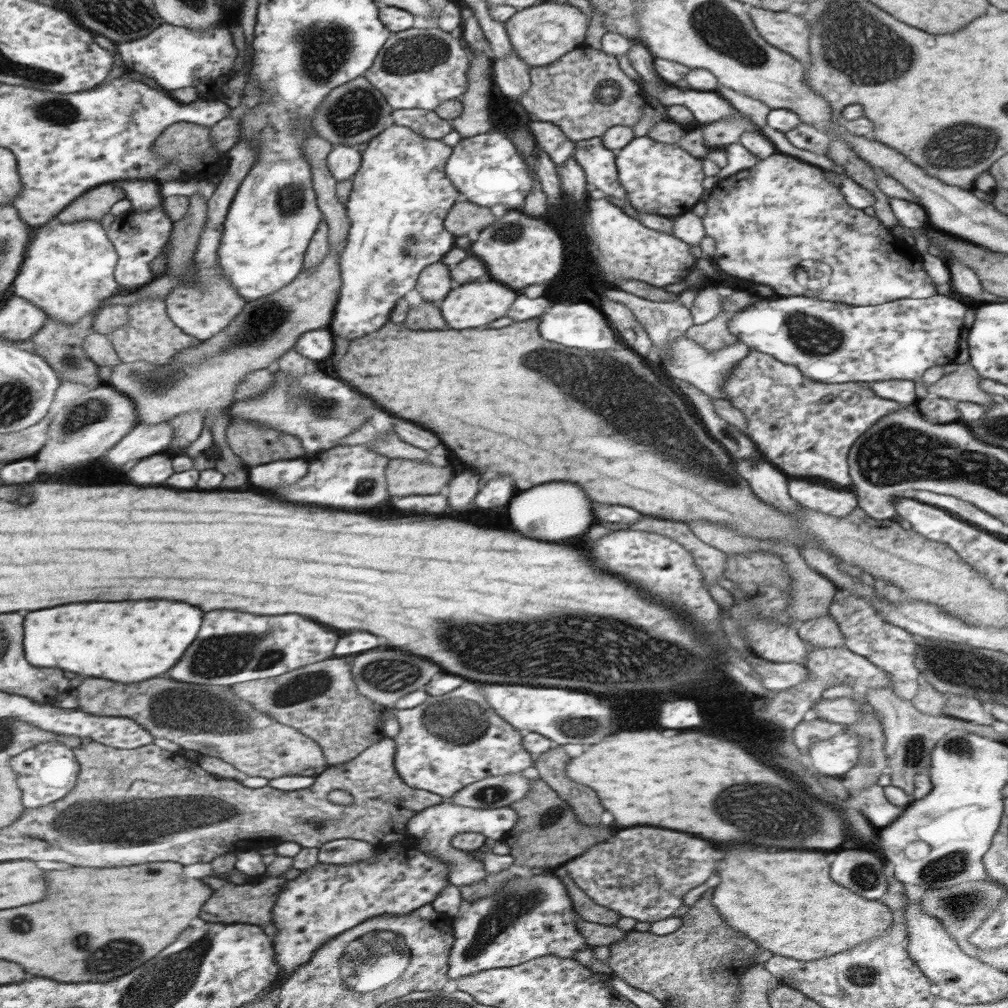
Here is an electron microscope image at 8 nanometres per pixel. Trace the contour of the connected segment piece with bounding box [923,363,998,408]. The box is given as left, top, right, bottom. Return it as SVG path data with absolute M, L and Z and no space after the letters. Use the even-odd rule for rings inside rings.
M959 363L955 371L945 373L937 382L923 385L927 392L933 392L939 398L963 403L972 402L987 408L997 401L998 397L980 390L978 378L978 373L973 367L967 363Z

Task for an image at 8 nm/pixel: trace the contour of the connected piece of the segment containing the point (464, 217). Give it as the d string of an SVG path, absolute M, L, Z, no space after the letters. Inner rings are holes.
M463 198L449 210L447 215L447 228L455 232L455 236L463 236L471 230L481 230L493 222L494 216L488 207L476 205Z

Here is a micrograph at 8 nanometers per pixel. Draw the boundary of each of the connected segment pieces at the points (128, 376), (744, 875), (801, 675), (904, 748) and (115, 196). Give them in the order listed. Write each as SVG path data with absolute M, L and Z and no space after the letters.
M312 130L312 132L308 134L308 138L306 138L306 142L304 142L304 153L308 156L308 159L314 166L314 187L315 190L318 192L319 210L321 210L321 214L323 214L323 219L325 219L325 222L327 222L327 226L329 226L329 254L327 254L325 260L323 260L321 264L318 264L317 266L314 266L310 269L304 268L303 270L301 270L301 274L299 274L299 276L297 276L297 278L295 278L295 280L293 280L291 284L288 284L285 288L282 288L281 291L274 292L273 294L263 297L262 299L257 299L248 302L246 304L246 307L244 308L244 311L239 316L237 316L236 319L233 320L232 323L223 332L216 334L213 338L210 338L209 340L202 341L202 343L197 347L194 346L193 348L188 348L188 350L180 352L180 354L176 356L176 360L174 360L174 362L168 364L167 366L157 366L152 362L147 362L146 360L139 360L135 362L121 363L111 368L112 372L110 374L108 383L112 387L119 389L121 392L127 393L129 396L132 396L132 399L138 404L138 413L140 416L141 425L156 425L165 421L171 422L171 420L173 420L176 416L191 411L201 411L203 413L205 427L206 422L211 419L213 425L213 429L211 429L213 430L213 434L211 435L213 437L213 445L214 447L219 448L221 450L221 459L216 460L215 469L219 470L219 472L223 472L223 475L236 471L243 466L243 462L237 456L235 456L233 452L229 449L229 444L227 444L227 436L225 436L225 432L227 432L227 428L229 428L229 424L231 424L232 420L232 417L228 412L228 408L236 401L237 385L247 375L249 375L250 372L258 371L261 369L272 369L273 367L275 367L279 358L281 358L287 351L290 351L291 349L295 348L296 343L298 342L298 338L302 334L305 334L309 331L327 329L329 328L330 324L332 323L332 320L334 319L334 312L336 311L336 307L338 306L338 300L340 299L340 295L342 294L342 252L346 248L346 243L348 242L350 236L349 232L351 231L352 227L351 219L348 215L346 205L343 204L338 197L338 180L332 175L332 172L330 171L330 166L328 165L328 156L329 153L334 149L334 147L334 143L332 143L330 140L327 140L326 138L323 138L322 136L319 136L315 130Z
M731 846L723 854L723 872L719 872L721 882L713 888L715 900L711 904L717 912L723 912L727 924L745 936L751 936L755 944L772 955L790 957L809 962L829 957L881 937L887 927L891 927L893 914L887 905L878 900L867 900L857 893L837 886L827 876L827 862L821 852L811 850L781 850L763 852L749 846Z
M764 660L755 665L748 663L763 680L763 688L783 690L807 682L808 670L803 664L794 662L771 662Z
M879 687L862 689L864 698L877 714L884 733L884 755L886 758L885 773L890 776L891 784L904 790L911 796L914 791L914 776L917 773L927 772L930 763L930 754L935 743L942 738L946 732L955 730L961 726L963 730L973 730L975 724L947 718L944 716L924 717L913 706L910 700L897 696L892 687Z
M107 183L101 187L95 187L75 199L69 207L64 209L58 216L61 223L72 223L80 220L99 221L109 210L119 202L127 199L127 193L124 188Z

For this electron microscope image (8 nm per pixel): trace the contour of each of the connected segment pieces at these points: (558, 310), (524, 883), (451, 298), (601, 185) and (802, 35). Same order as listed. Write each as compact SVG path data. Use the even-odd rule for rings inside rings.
M553 304L547 312L539 318L539 332L543 332L543 340L563 344L569 348L579 348L581 350L611 350L612 348L625 347L619 343L619 339L613 334L607 325L604 314L601 310L590 304Z
M537 868L535 872L529 876L515 875L507 879L498 891L469 902L467 912L461 914L453 924L454 944L451 945L447 968L449 980L462 979L492 968L514 967L548 955L571 959L577 951L581 951L581 947L585 947L583 936L575 930L575 919L578 916L567 888L555 876L554 870Z
M467 282L467 284L461 284L459 288L450 290L443 298L439 310L441 310L441 316L445 318L446 324L455 330L461 330L461 328L483 326L483 324L489 324L489 322L505 316L507 308L511 306L513 300L515 300L515 292L497 282Z
M600 137L574 142L572 157L582 168L589 188L601 190L606 197L620 198L628 204L626 194L617 180L614 155L614 151L602 145Z
M751 7L749 16L767 44L789 53L804 65L812 60L807 50L809 24L806 20L789 12L770 12L757 7Z

